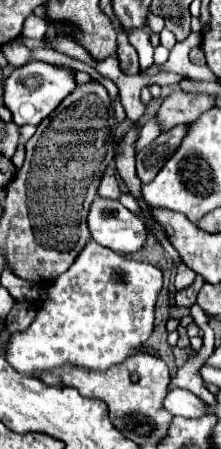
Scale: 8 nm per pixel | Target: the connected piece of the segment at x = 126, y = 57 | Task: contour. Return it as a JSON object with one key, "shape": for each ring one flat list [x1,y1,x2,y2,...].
{"shape":[[123,27,117,29,117,43,119,43,117,57,119,57,119,63,121,63,121,71,123,71,125,75,137,75,137,73,139,73,137,53,135,53,133,45,127,41,127,33,125,33]]}

